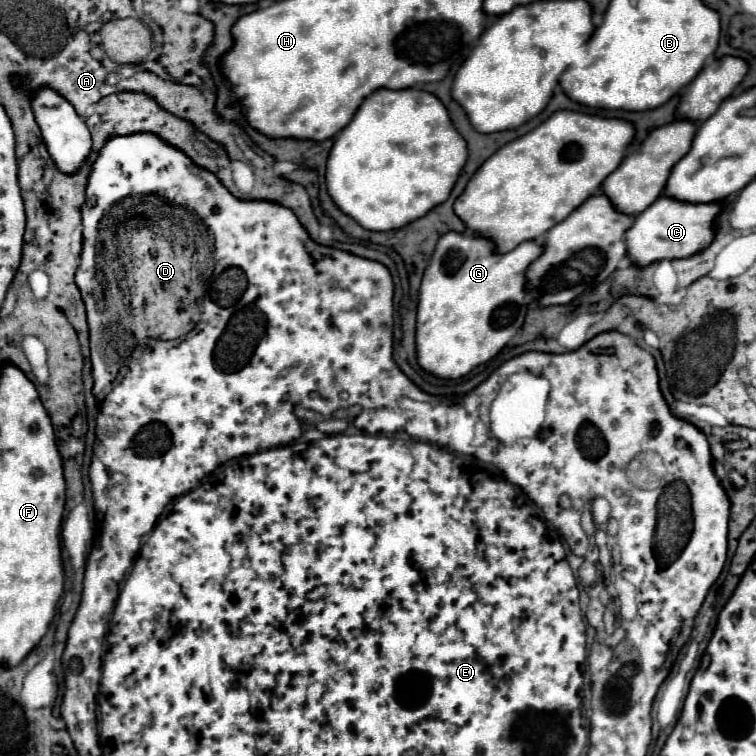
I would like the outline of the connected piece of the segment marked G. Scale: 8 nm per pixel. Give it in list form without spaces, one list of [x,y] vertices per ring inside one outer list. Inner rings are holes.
[[[448,232],[444,234],[440,240],[438,240],[438,246],[430,258],[430,264],[428,268],[424,270],[424,276],[422,276],[422,284],[420,284],[420,290],[418,290],[418,312],[416,312],[416,358],[418,358],[418,364],[422,370],[426,370],[428,374],[436,376],[436,378],[448,378],[448,380],[454,380],[454,378],[462,378],[466,376],[472,368],[488,362],[490,358],[494,358],[506,344],[508,340],[522,328],[522,322],[524,322],[524,304],[522,304],[522,298],[524,298],[524,284],[526,284],[526,278],[524,278],[524,272],[526,272],[526,266],[538,258],[538,250],[542,250],[540,244],[536,242],[522,242],[520,246],[516,246],[512,252],[508,254],[494,254],[492,252],[492,244],[484,238],[474,238],[472,234],[458,234],[458,232]]]

